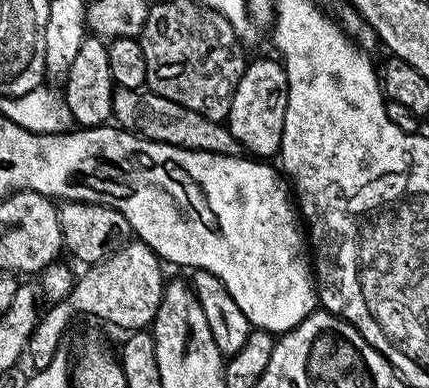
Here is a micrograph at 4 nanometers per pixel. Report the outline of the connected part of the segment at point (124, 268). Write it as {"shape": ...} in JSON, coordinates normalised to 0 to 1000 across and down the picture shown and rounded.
{"shape":[[[303,619],[235,675],[205,683],[196,693],[200,698],[177,714],[166,755],[147,773],[121,781],[112,791],[114,799],[107,807],[103,802],[89,817],[86,840],[77,848],[58,899],[63,923],[70,923],[77,938],[75,951],[91,956],[119,938],[119,928],[140,899],[138,887],[147,871],[142,853],[168,830],[179,807],[231,820],[282,848],[282,856],[345,848],[368,804],[371,784],[378,778],[378,758],[385,750],[389,722],[385,709],[380,711],[378,688],[382,691],[382,683],[368,657],[326,619]]]}

